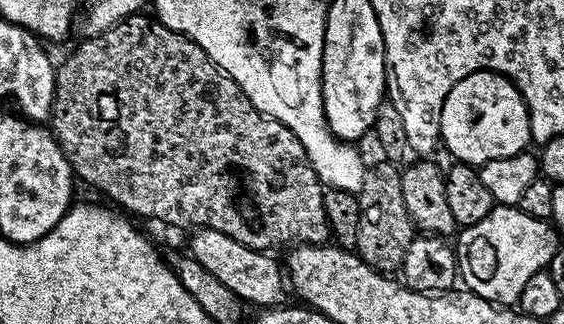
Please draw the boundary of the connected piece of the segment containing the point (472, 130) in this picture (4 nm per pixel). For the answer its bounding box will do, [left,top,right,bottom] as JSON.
[440,70,532,168]

